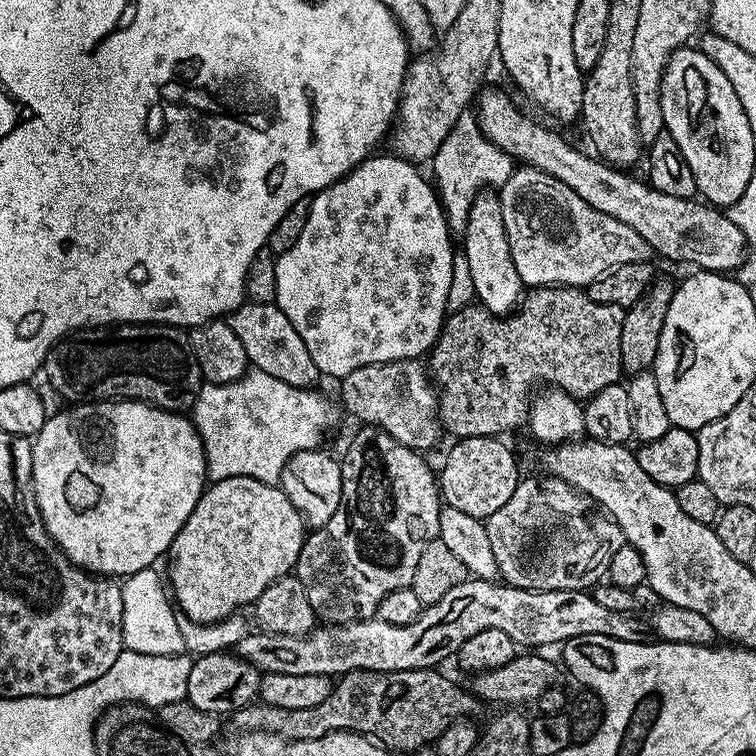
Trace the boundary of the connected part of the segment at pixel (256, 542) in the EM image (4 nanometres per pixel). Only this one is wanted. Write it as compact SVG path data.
M245 476L209 483L198 498L198 506L194 506L190 518L186 518L182 530L178 530L166 553L166 580L175 607L194 622L218 623L243 609L243 604L255 604L262 590L270 586L270 582L278 582L278 578L289 575L295 569L305 535L303 514L277 485L258 482Z

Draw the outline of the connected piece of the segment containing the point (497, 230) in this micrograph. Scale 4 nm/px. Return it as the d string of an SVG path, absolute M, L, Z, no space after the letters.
M481 194L476 197L470 206L462 239L462 251L470 264L470 273L474 280L475 299L487 312L507 317L522 299L522 285L518 270L514 270L514 258L510 258L510 242L506 238L506 228L502 226L499 195Z

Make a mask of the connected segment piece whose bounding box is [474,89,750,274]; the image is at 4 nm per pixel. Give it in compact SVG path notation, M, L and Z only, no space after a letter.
M483 89L476 100L477 110L474 114L480 124L480 129L486 139L494 142L504 153L510 154L513 161L526 165L527 167L542 170L550 174L550 178L558 178L582 198L582 202L590 202L594 210L602 210L602 214L610 214L610 218L618 218L618 222L626 222L630 230L642 234L642 238L648 243L649 249L668 260L681 260L684 264L693 264L691 267L706 272L722 272L725 274L735 273L736 269L743 264L744 259L750 252L750 241L744 236L742 230L730 220L719 207L713 206L703 199L674 198L672 194L662 194L658 189L643 179L635 180L628 176L627 171L614 168L605 164L603 160L595 155L583 152L580 148L574 148L567 144L558 133L548 130L544 126L538 126L534 121L528 120L511 100L496 90Z

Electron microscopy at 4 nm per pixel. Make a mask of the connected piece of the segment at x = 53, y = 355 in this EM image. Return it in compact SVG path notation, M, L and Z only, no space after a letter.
M114 324L71 333L48 351L42 372L68 402L141 400L178 413L191 409L202 387L189 333L171 324Z

